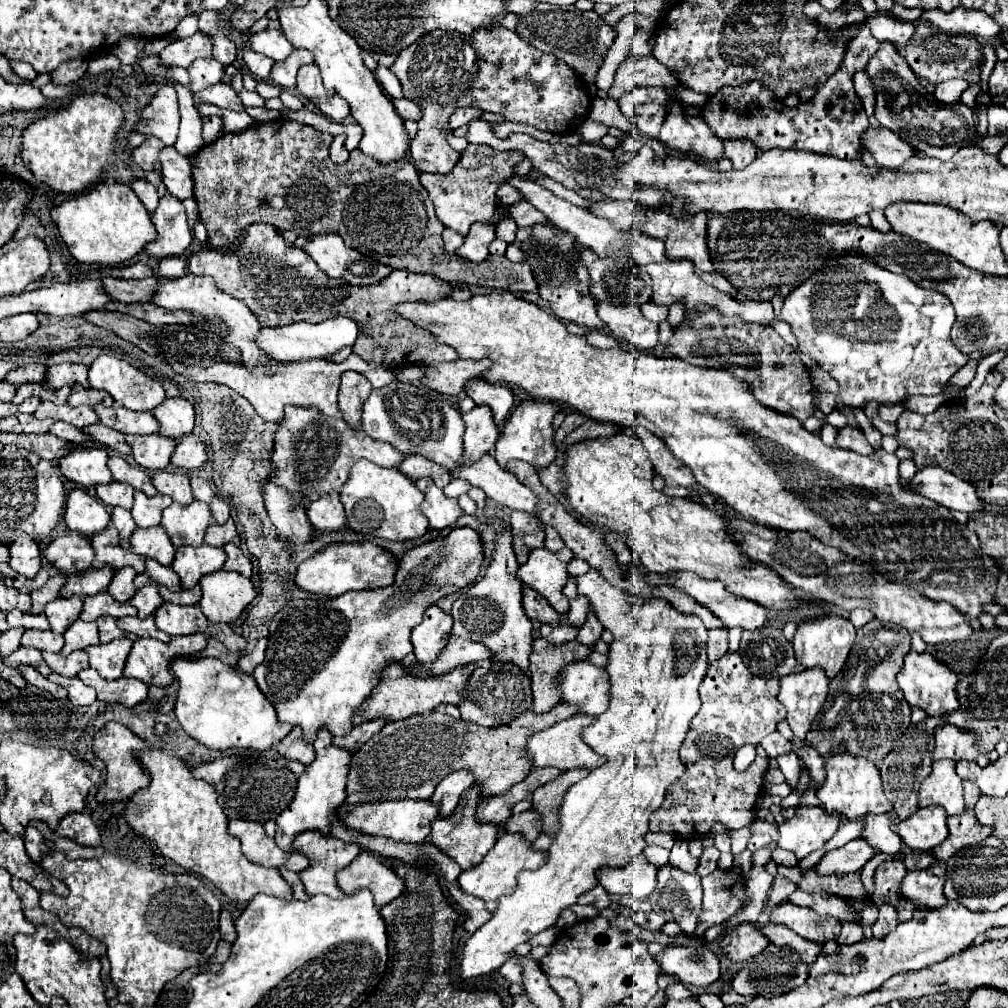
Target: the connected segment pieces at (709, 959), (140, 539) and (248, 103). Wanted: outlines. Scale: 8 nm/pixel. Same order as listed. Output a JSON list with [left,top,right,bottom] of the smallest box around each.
[[656,944,720,988],[130,526,174,566],[238,89,265,107]]

